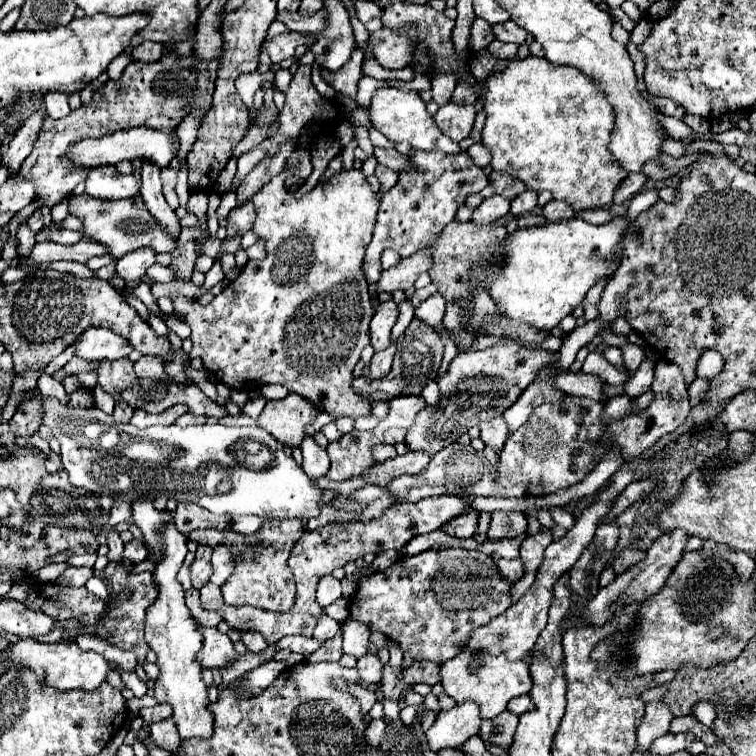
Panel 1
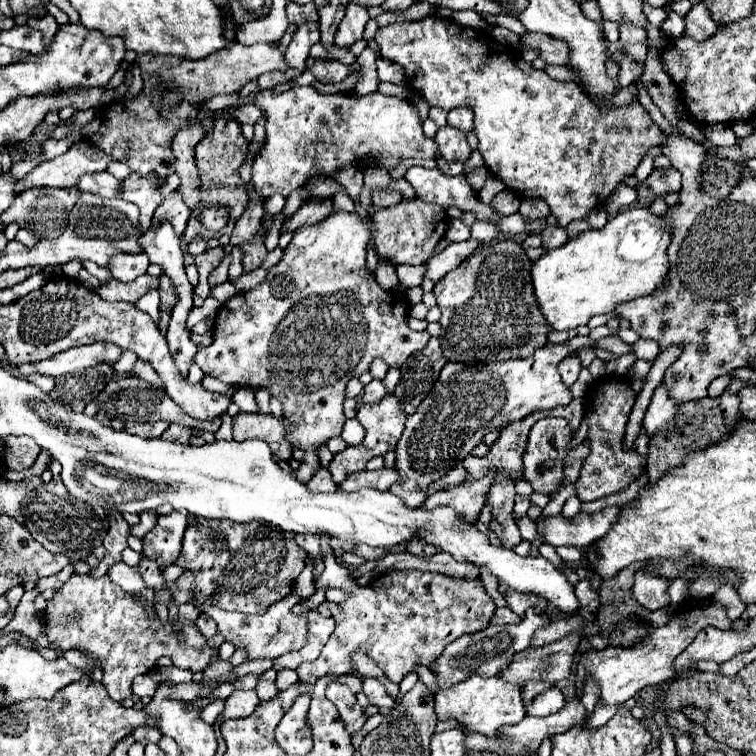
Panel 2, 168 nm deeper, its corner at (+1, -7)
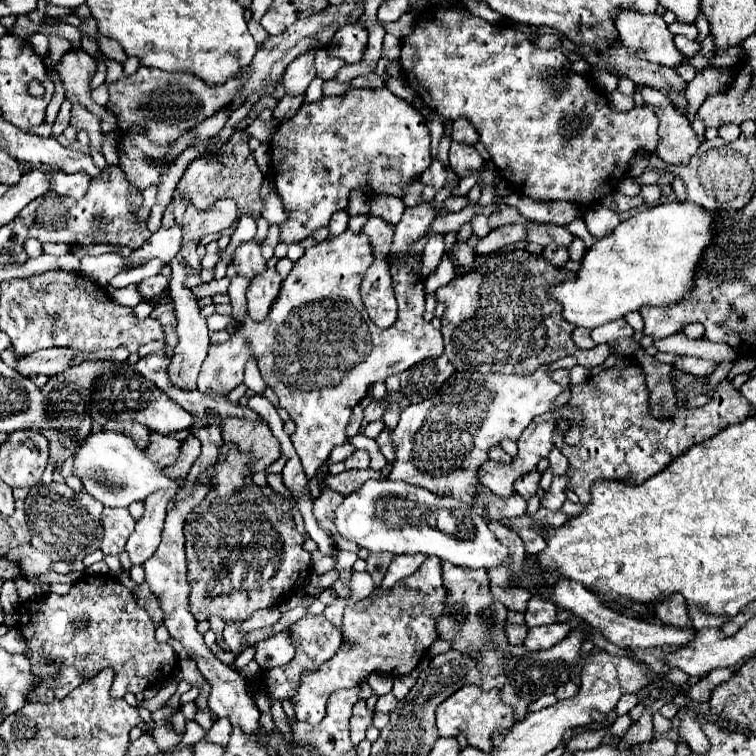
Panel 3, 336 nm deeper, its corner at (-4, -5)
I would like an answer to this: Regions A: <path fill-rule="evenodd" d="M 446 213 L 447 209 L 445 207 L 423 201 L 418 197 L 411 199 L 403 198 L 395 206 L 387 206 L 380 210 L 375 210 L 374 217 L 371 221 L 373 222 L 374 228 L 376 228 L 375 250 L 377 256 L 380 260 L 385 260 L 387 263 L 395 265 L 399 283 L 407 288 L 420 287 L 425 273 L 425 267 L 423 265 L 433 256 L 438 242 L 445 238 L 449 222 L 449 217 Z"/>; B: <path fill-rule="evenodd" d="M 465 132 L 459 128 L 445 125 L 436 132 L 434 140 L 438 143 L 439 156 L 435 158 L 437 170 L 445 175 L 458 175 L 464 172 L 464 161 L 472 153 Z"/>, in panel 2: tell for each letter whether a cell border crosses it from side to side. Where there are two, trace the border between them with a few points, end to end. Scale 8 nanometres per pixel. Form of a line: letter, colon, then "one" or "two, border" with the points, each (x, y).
A: two, border (395, 265), (397, 263), (422, 265)
B: two, border (439, 155), (447, 161), (463, 161)

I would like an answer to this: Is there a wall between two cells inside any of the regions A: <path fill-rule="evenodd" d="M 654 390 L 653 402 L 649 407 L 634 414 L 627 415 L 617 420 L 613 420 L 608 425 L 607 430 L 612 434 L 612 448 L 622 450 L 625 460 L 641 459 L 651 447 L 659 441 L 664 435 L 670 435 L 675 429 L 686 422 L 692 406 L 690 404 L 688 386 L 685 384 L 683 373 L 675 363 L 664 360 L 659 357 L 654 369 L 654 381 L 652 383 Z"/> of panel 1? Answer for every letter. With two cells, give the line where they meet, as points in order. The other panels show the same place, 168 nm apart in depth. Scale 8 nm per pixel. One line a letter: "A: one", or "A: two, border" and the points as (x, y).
A: one

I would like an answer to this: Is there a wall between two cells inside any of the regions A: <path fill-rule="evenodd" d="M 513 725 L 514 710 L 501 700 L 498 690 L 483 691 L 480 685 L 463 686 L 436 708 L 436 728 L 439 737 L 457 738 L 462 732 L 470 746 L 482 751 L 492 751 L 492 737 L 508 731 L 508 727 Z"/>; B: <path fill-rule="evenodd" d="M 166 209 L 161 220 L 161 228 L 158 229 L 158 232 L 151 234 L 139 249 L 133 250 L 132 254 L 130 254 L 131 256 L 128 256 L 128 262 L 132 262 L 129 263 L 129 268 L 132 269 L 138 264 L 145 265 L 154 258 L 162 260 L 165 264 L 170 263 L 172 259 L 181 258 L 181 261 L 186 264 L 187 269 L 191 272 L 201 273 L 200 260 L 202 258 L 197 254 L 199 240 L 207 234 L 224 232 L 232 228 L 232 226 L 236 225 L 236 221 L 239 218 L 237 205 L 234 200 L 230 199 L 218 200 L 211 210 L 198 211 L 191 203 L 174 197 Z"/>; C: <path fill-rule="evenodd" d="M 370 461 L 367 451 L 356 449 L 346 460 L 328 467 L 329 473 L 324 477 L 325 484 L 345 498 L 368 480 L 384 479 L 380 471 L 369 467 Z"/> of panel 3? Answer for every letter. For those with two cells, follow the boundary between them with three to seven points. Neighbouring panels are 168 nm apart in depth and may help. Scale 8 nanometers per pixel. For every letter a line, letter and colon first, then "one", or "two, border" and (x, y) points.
A: one
B: two, border (161, 227), (178, 225), (181, 228), (179, 257)
C: two, border (369, 468), (354, 468), (338, 473), (329, 473)

